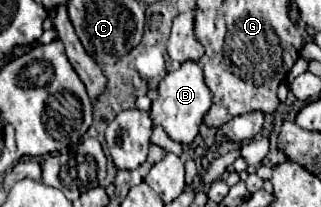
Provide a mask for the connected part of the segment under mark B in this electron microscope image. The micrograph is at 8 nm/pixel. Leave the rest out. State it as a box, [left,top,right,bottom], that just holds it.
[150,61,212,143]

